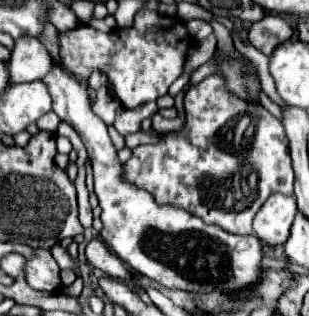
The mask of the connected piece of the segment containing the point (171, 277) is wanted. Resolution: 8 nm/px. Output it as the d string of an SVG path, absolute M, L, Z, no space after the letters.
M54 67L42 81L46 81L54 99L52 111L78 131L88 149L94 171L94 193L100 201L100 219L104 223L100 235L112 253L116 253L134 273L146 275L170 291L202 295L222 291L234 295L258 285L264 275L264 253L256 235L230 235L220 227L212 227L196 215L190 215L190 211L182 207L160 205L146 189L126 183L126 179L122 179L118 151L110 141L106 123L94 115L86 87L78 85L58 67Z

